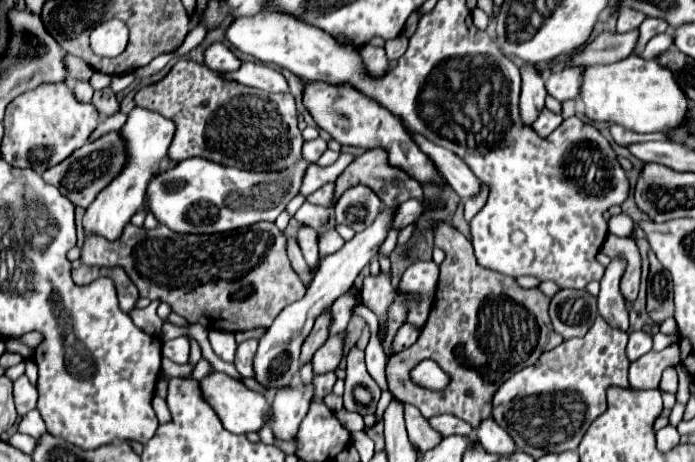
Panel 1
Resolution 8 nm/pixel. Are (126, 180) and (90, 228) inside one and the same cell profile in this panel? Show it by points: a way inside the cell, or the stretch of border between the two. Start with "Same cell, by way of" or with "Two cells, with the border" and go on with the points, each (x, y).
Same cell, by way of (96, 228)

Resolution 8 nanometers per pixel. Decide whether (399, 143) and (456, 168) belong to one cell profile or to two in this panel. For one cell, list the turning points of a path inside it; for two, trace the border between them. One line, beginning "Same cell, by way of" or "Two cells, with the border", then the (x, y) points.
Two cells, with the border (408, 130), (412, 140), (416, 142), (420, 150), (426, 156), (429, 156), (430, 160), (434, 163), (436, 170), (443, 178), (443, 184)

